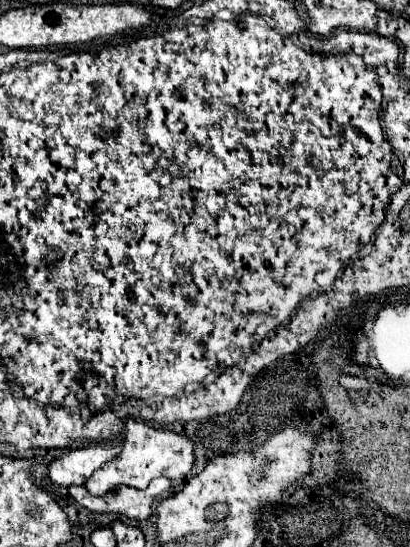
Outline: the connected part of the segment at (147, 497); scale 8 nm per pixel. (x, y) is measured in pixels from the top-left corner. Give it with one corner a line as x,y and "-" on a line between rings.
153,479
149,483
147,489
139,491
139,489
131,489
131,487
119,487
107,495
95,497
91,495
85,487
69,487
69,493
75,497
77,503
81,503
83,507
87,507
89,511
95,513
115,513
115,515
123,515
129,519
149,519
155,507
157,497
167,495
171,489
171,481
169,479

